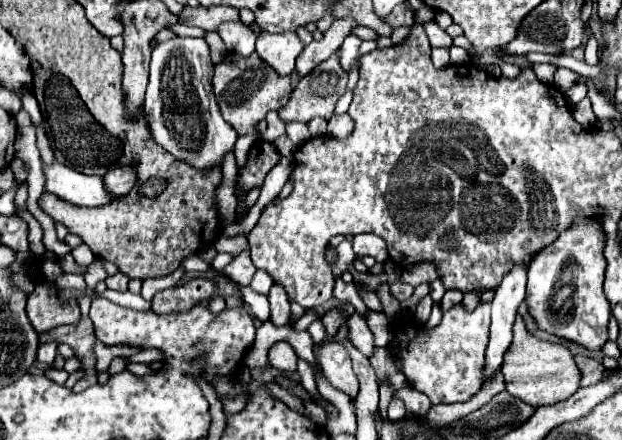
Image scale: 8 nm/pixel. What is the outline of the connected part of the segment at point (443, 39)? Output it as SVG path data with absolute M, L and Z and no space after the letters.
M435 21L425 23L423 27L425 27L425 31L427 31L427 37L429 37L431 47L445 47L445 49L449 49L449 47L453 45L453 39L451 39L443 29L439 29L439 25L437 25Z

